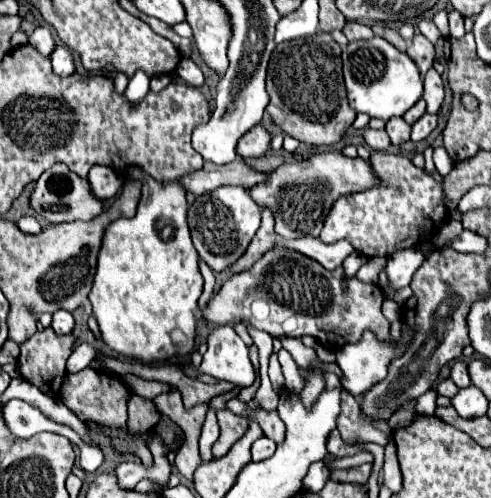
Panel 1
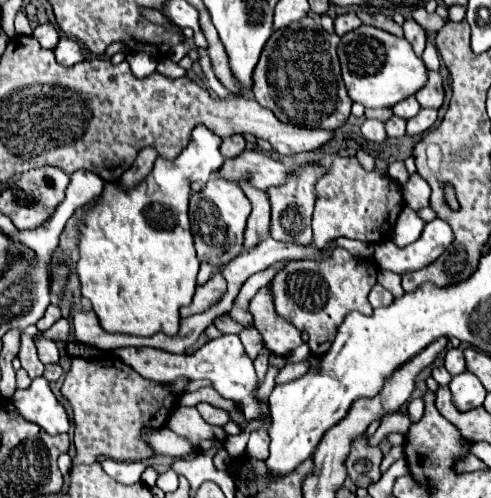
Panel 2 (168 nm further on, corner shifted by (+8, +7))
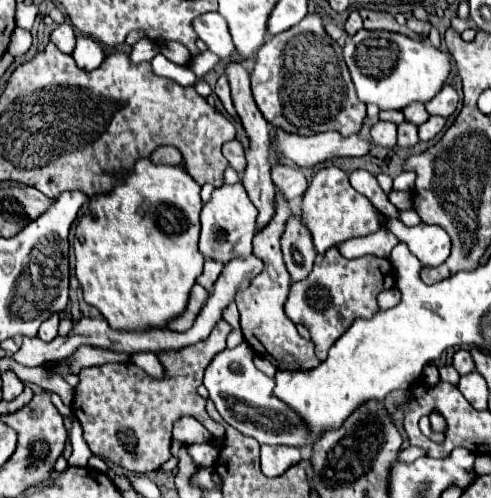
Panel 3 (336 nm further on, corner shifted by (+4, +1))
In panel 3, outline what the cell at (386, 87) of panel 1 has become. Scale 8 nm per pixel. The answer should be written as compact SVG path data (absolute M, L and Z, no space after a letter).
M360 30L358 34L350 36L344 46L344 60L348 64L348 70L352 74L358 98L364 104L378 104L380 110L402 110L404 106L412 102L428 102L434 94L442 90L442 86L448 80L450 74L450 54L434 48L430 42L412 40L400 32L388 32L388 30Z

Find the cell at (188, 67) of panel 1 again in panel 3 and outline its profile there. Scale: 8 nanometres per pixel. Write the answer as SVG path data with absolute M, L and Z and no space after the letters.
M202 52L200 56L194 56L194 58L192 58L190 68L192 68L192 72L194 72L198 78L202 78L208 70L212 70L212 68L218 64L218 60L220 60L220 58L216 58L216 54L212 54L212 52Z

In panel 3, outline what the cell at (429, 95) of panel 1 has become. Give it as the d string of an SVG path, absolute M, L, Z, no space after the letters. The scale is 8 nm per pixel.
M444 86L428 104L426 104L426 110L428 114L436 114L436 116L442 116L442 118L448 118L454 114L458 106L458 94L452 86Z

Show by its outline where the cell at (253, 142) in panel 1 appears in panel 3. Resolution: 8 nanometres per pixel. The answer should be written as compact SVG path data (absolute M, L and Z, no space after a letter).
M230 140L222 146L222 154L224 158L230 162L230 166L236 170L236 172L242 172L246 168L246 156L244 156L244 148L238 140Z

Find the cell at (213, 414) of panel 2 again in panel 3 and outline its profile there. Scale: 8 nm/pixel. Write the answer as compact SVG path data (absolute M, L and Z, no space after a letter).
M220 320L204 342L184 346L184 350L158 354L158 360L164 366L164 378L160 380L142 374L142 370L130 362L84 368L80 372L80 384L74 390L72 412L84 430L84 440L92 454L102 456L128 472L146 474L158 470L172 456L172 424L182 416L196 416L214 438L224 436L222 424L206 414L206 400L196 390L202 384L200 380L212 358L226 348L230 330L230 324Z

